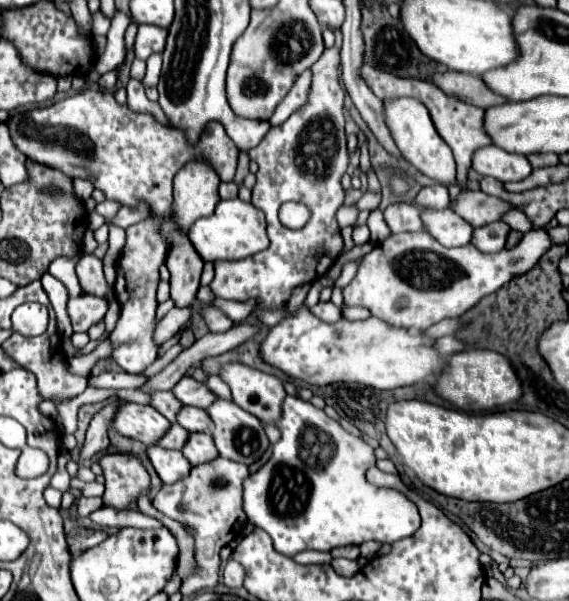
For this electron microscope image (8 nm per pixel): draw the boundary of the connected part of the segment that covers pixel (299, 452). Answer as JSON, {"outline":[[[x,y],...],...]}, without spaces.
{"outline":[[[287,395],[275,427],[281,431],[281,439],[273,445],[271,459],[243,483],[243,507],[249,521],[269,533],[273,547],[279,553],[293,557],[307,549],[331,551],[335,547],[361,545],[365,541],[391,545],[403,537],[411,537],[419,529],[421,519],[417,507],[411,505],[403,493],[375,487],[365,479],[365,471],[375,465],[373,447],[347,433],[335,419],[327,417],[323,409]]]}

